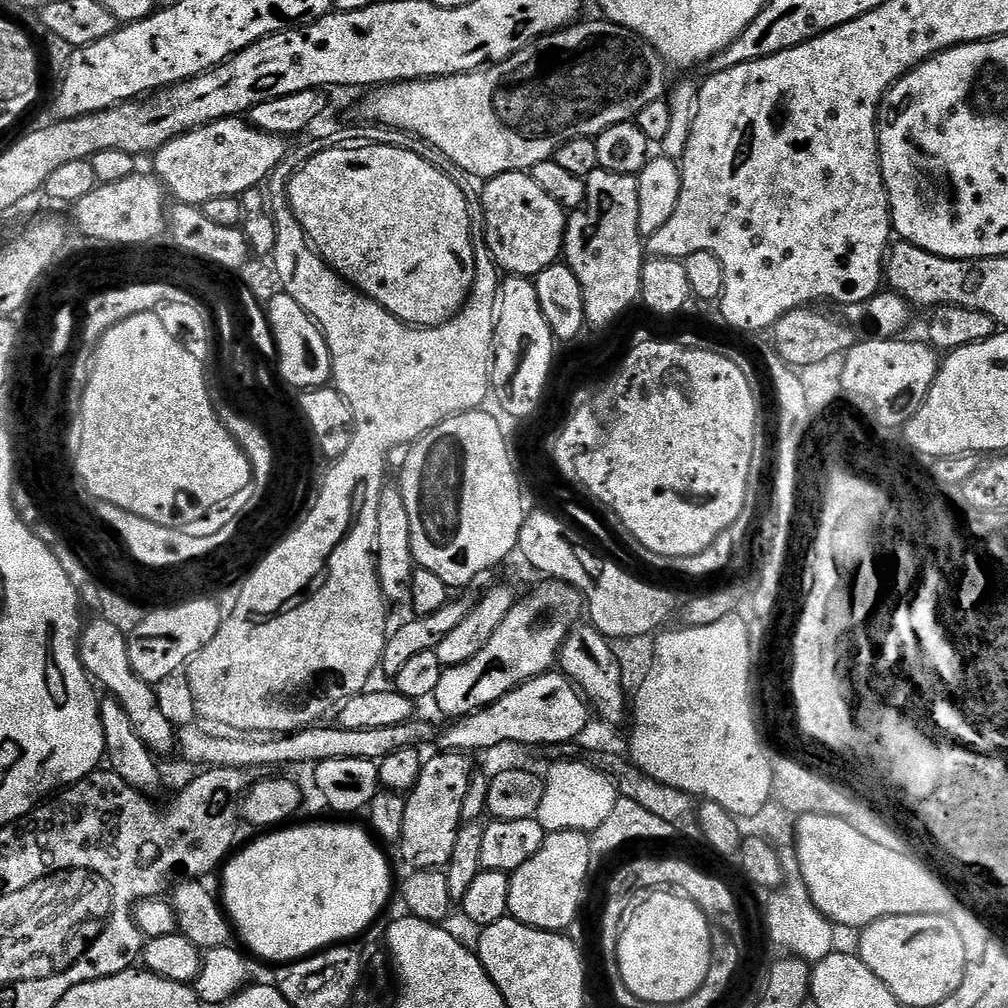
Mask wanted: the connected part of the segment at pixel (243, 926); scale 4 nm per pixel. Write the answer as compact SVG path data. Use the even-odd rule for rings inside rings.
M304 824L301 828L292 827L261 835L264 836L261 840L254 841L240 853L237 851L222 868L222 904L229 921L238 936L244 939L243 947L249 953L252 951L254 955L271 962L302 960L345 942L350 935L359 937L377 923L375 920L379 918L380 911L388 904L388 895L394 892L388 860L379 848L381 845L367 831L364 833L352 824Z

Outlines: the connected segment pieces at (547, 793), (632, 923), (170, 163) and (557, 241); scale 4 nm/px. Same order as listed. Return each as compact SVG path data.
M564 760L550 769L543 781L544 794L534 818L543 826L545 833L574 830L591 834L606 822L618 799L615 784L604 773L584 762L571 764Z
M656 890L640 905L631 909L630 915L623 921L620 939L616 942L616 957L620 967L620 983L623 991L632 995L633 1001L644 1004L683 1005L686 998L698 991L706 982L708 971L712 969L712 932L710 921L693 900L676 890Z
M228 116L175 136L157 148L154 175L173 201L203 206L214 198L240 198L246 190L261 187L289 150L290 144L285 137L263 132L240 116Z
M507 172L493 176L483 185L479 207L484 208L482 235L497 265L513 276L534 278L557 263L564 251L566 209L550 198L528 172Z

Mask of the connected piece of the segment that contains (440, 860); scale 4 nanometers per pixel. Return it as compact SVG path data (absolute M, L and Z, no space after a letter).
M447 750L441 756L427 757L418 774L418 782L406 796L406 818L402 818L402 834L398 841L404 860L413 869L447 869L450 854L454 854L454 841L462 827L464 815L462 802L466 798L468 784L472 781L474 769L467 755Z

